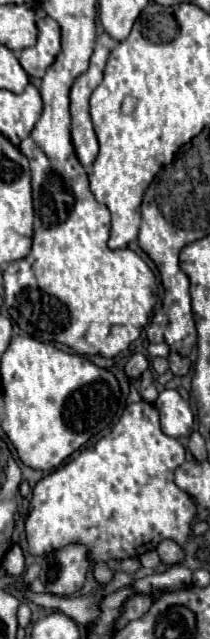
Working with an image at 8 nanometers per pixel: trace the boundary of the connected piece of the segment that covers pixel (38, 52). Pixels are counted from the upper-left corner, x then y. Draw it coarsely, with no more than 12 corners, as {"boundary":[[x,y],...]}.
{"boundary":[[53,18],[37,20],[37,44],[21,50],[19,62],[31,78],[43,78],[61,50]]}

